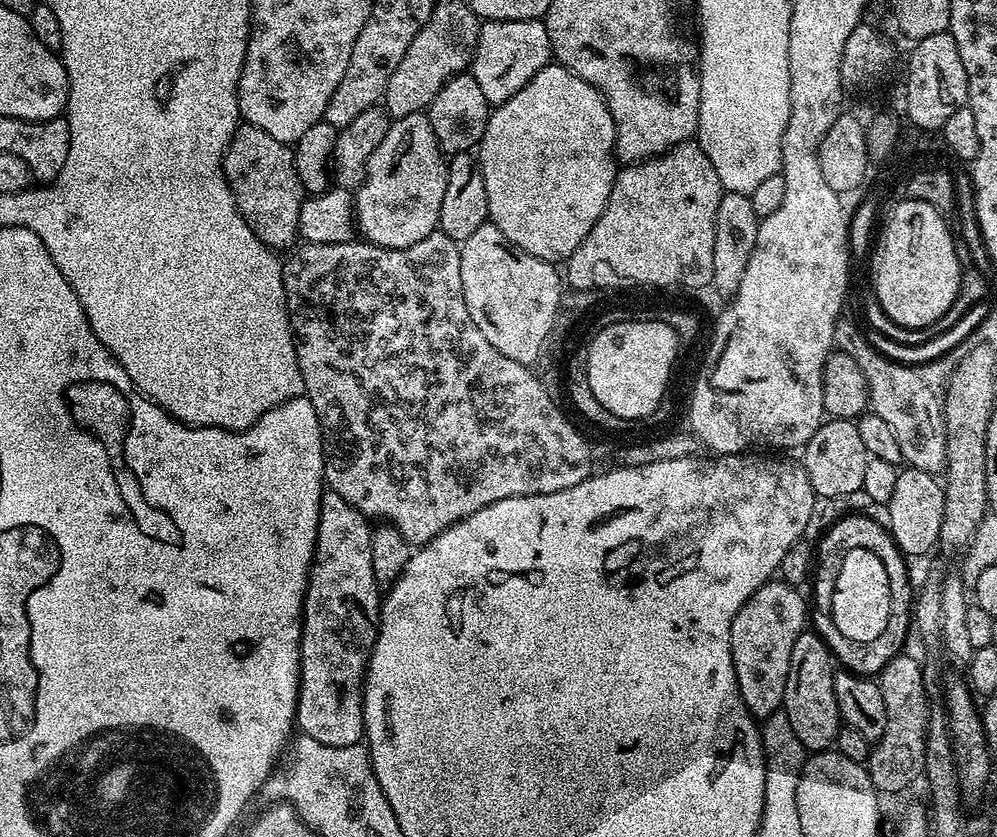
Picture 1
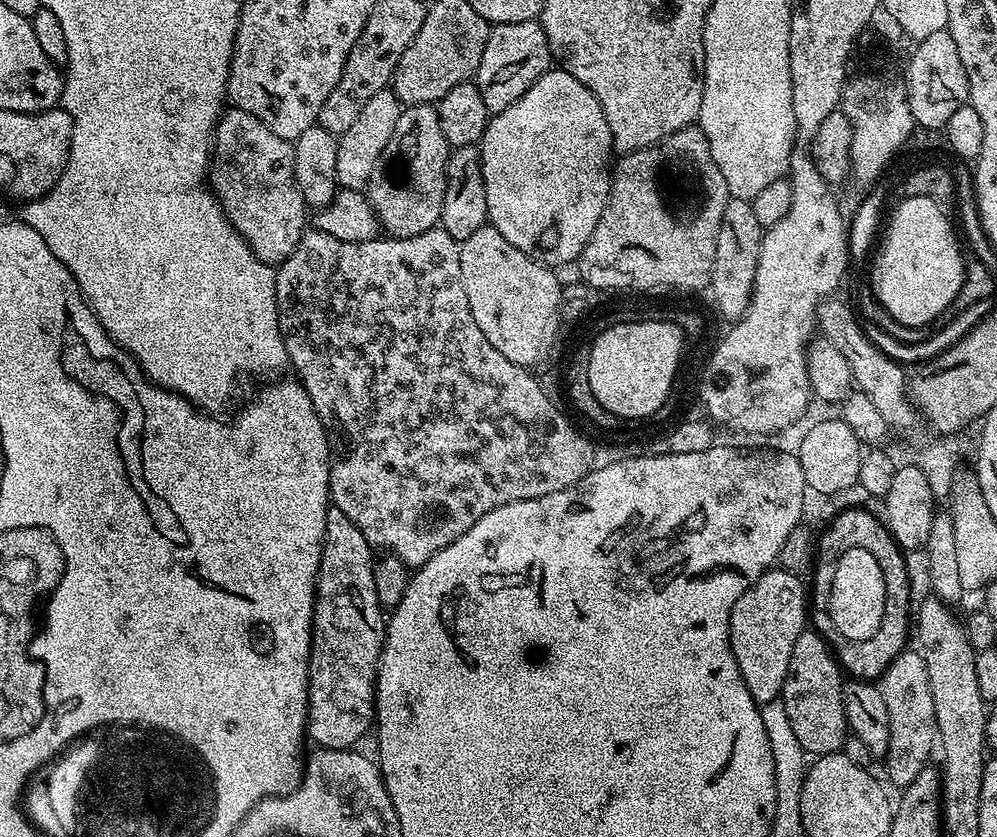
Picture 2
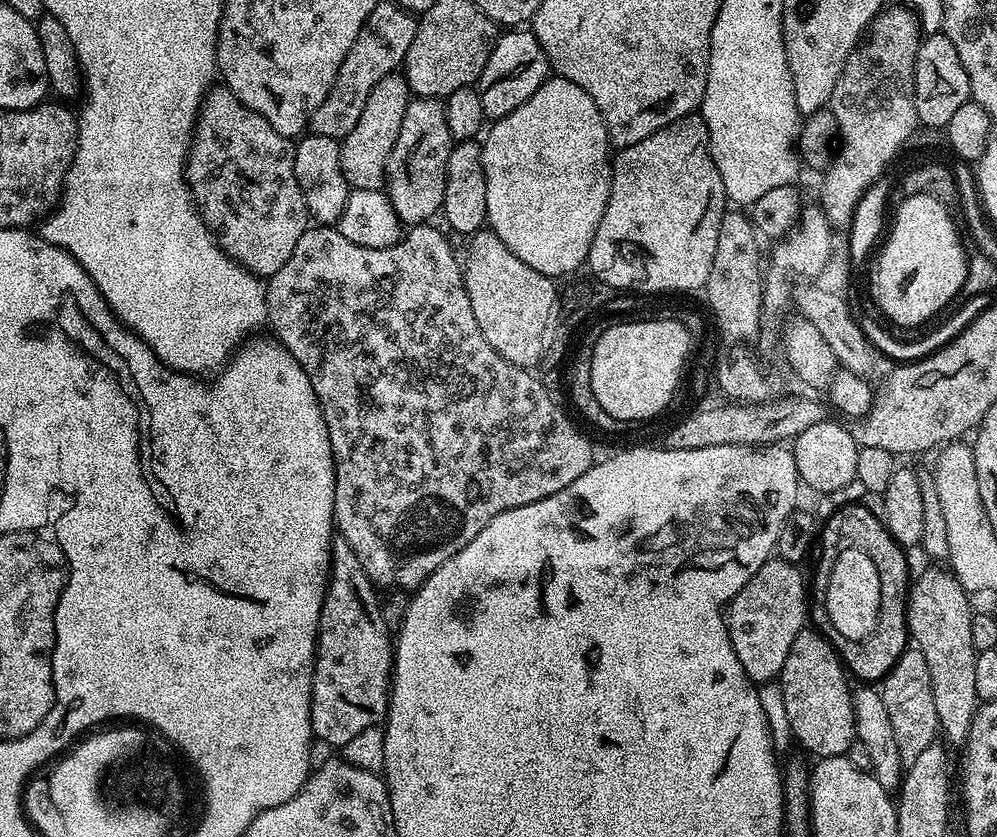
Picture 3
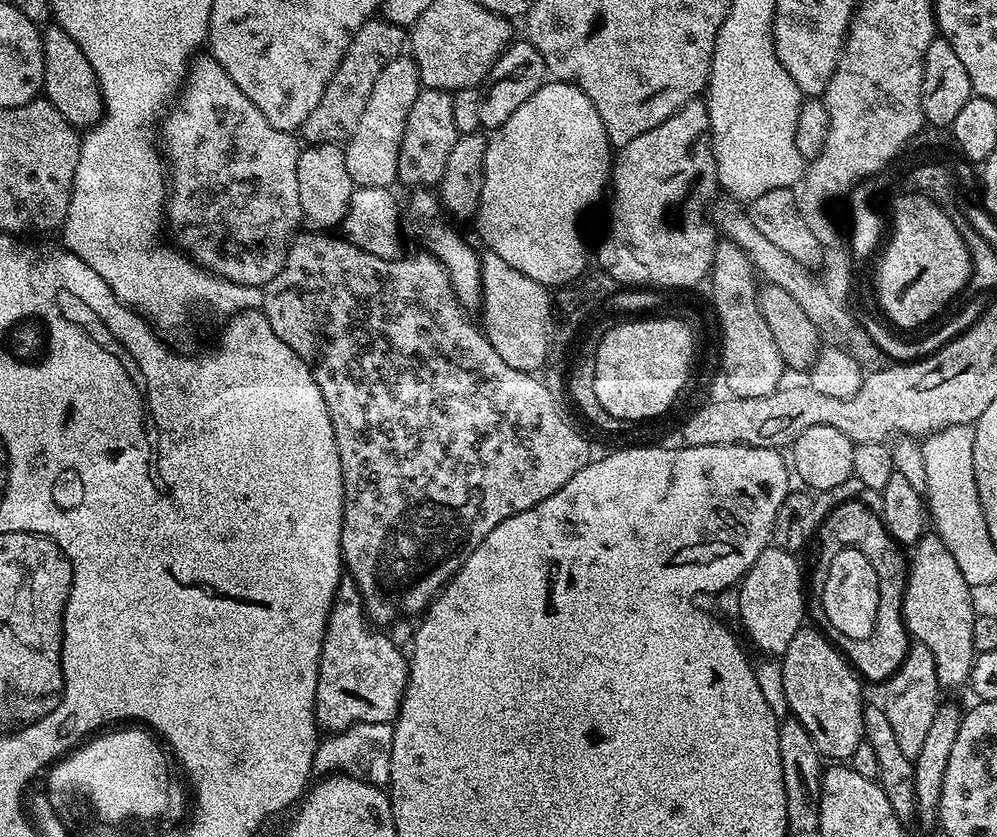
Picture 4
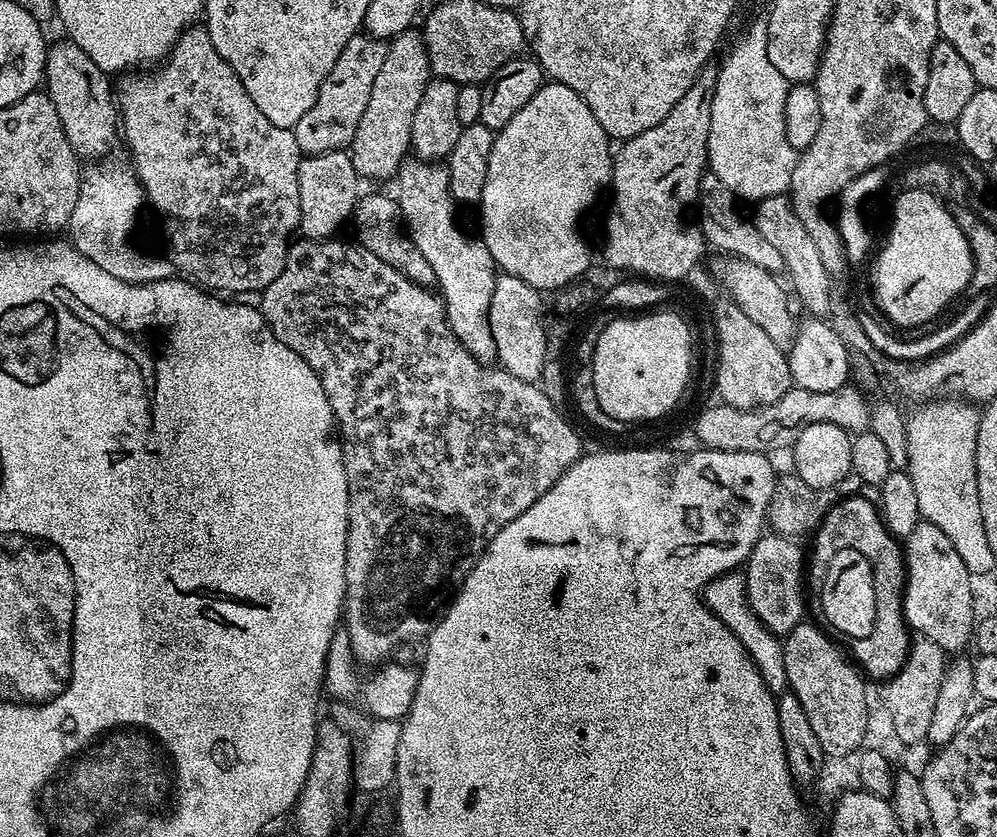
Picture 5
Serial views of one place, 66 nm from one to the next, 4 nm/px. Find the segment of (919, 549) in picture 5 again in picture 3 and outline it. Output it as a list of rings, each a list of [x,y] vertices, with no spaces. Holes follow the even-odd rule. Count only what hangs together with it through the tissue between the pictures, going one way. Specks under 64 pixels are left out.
[[[932,567],[936,568],[926,569],[917,580],[915,577],[911,585],[908,594],[908,634],[915,648],[922,650],[922,658],[926,658],[926,667],[930,670],[930,690],[934,690],[934,710],[938,710],[939,731],[949,745],[960,746],[970,734],[978,707],[974,690],[974,662],[977,651],[974,642],[970,642],[970,622],[974,613],[968,601],[969,593],[964,591],[964,587],[956,581],[951,571],[944,569],[943,572],[940,569],[943,567]]]

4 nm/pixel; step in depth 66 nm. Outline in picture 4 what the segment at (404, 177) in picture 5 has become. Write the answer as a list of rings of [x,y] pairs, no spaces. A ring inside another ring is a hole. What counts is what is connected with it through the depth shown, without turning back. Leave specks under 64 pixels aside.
[[[416,190],[406,204],[406,212],[412,215],[412,232],[424,239],[423,247],[436,257],[436,261],[446,270],[450,282],[454,286],[454,294],[465,310],[476,310],[480,307],[482,298],[482,270],[480,269],[479,251],[475,252],[458,233],[444,224],[435,224],[442,213],[442,205],[437,193],[432,190]],[[473,308],[473,309],[472,309]]]

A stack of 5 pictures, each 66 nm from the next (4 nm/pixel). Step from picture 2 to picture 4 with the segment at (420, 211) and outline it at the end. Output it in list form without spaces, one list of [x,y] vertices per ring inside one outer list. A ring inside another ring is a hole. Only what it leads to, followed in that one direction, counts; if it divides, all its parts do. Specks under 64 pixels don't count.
[[[421,87],[418,98],[414,98],[414,107],[410,109],[410,118],[406,118],[406,134],[402,134],[402,146],[398,154],[398,180],[402,185],[409,184],[409,189],[416,190],[421,186],[439,185],[446,170],[446,161],[450,159],[450,150],[454,150],[454,142],[461,132],[454,126],[454,102],[452,93],[441,88]]]

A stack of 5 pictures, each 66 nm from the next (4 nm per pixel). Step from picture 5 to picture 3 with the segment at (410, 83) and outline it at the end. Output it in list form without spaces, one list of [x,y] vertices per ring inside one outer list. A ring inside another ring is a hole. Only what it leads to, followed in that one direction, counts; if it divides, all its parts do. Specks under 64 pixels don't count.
[[[400,74],[382,78],[382,82],[370,90],[370,98],[366,98],[366,106],[354,130],[340,141],[342,174],[349,189],[378,191],[384,188],[386,162],[390,158],[390,150],[394,150],[394,142],[398,142],[398,130],[402,130],[402,118],[409,99],[408,83]]]

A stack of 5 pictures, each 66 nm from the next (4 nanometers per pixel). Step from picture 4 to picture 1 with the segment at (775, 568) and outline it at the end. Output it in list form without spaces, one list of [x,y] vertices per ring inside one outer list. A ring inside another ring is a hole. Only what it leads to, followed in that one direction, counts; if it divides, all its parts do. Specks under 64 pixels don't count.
[[[767,580],[738,610],[730,626],[730,650],[734,658],[734,674],[738,682],[740,697],[751,716],[767,718],[781,711],[786,694],[786,674],[790,674],[790,650],[800,632],[806,628],[806,608],[804,596],[799,587],[787,584],[784,580]]]

